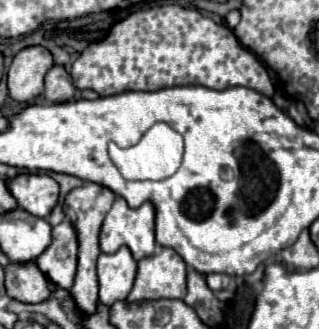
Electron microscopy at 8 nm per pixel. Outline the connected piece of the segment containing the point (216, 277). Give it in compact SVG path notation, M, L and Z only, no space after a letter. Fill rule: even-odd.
M209 273L207 275L207 285L213 289L213 291L221 291L225 289L230 283L230 276L220 273Z

